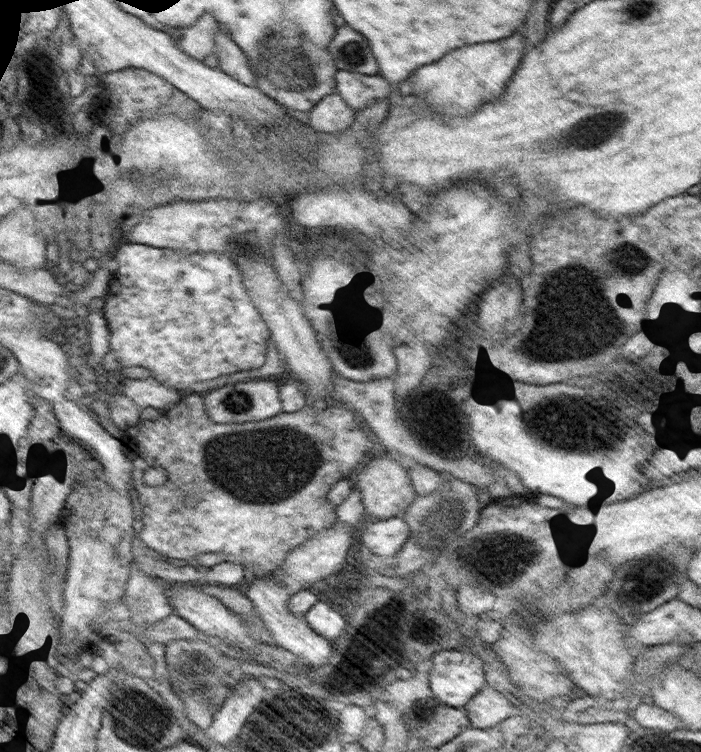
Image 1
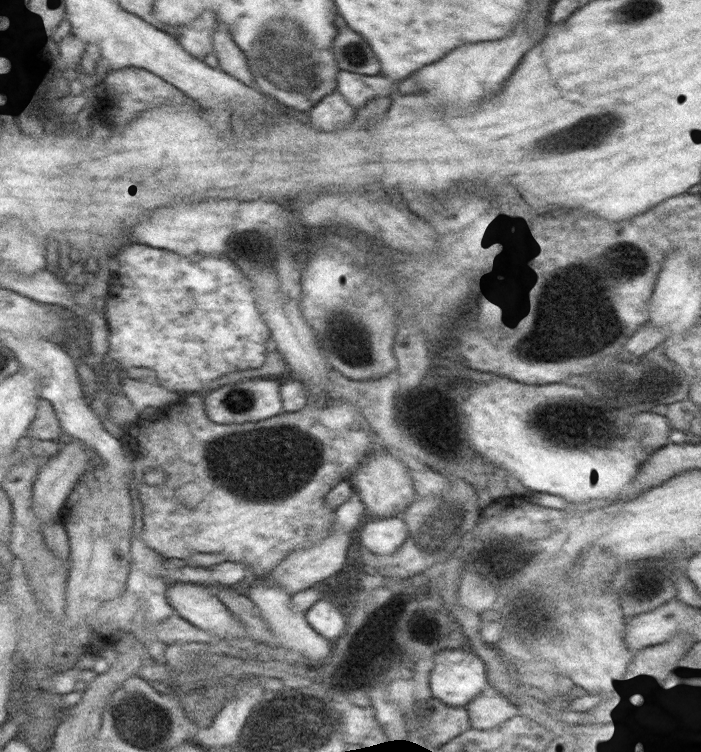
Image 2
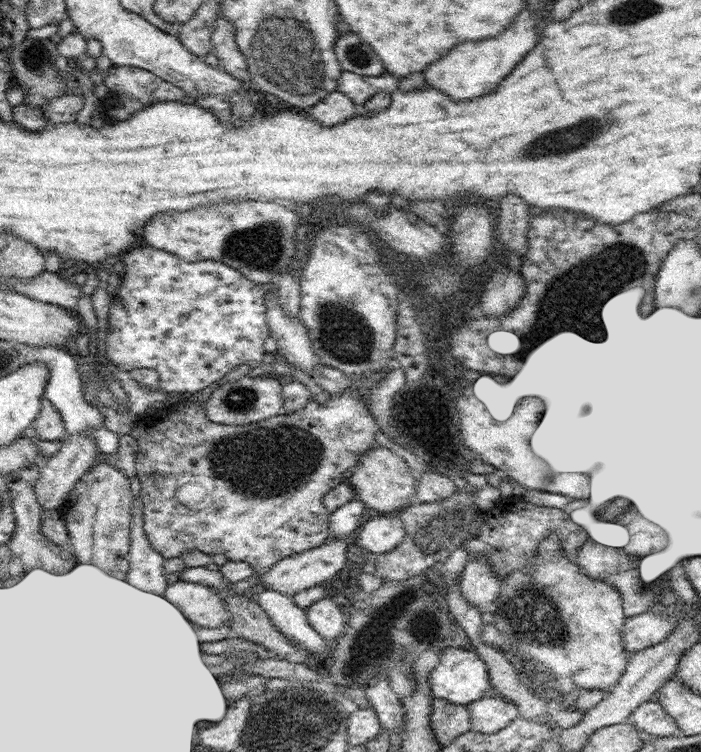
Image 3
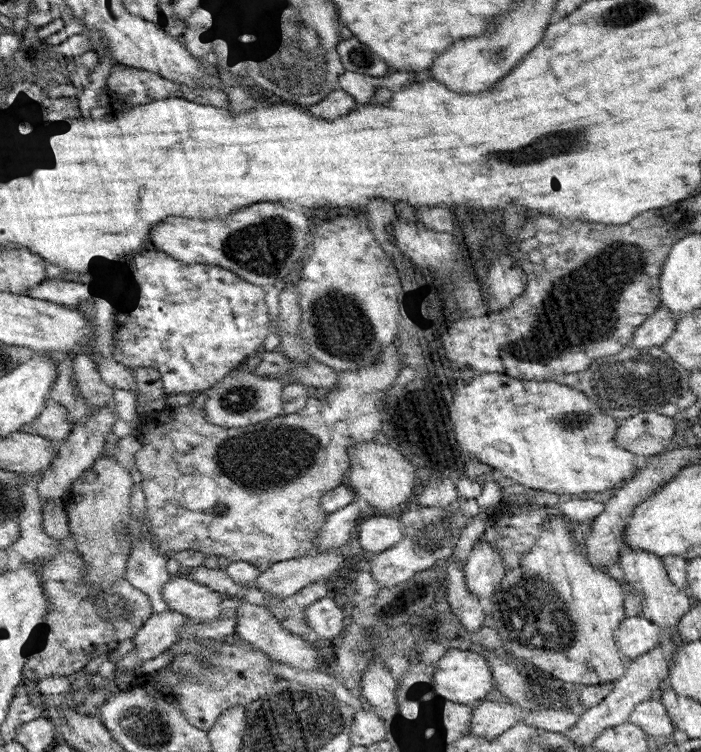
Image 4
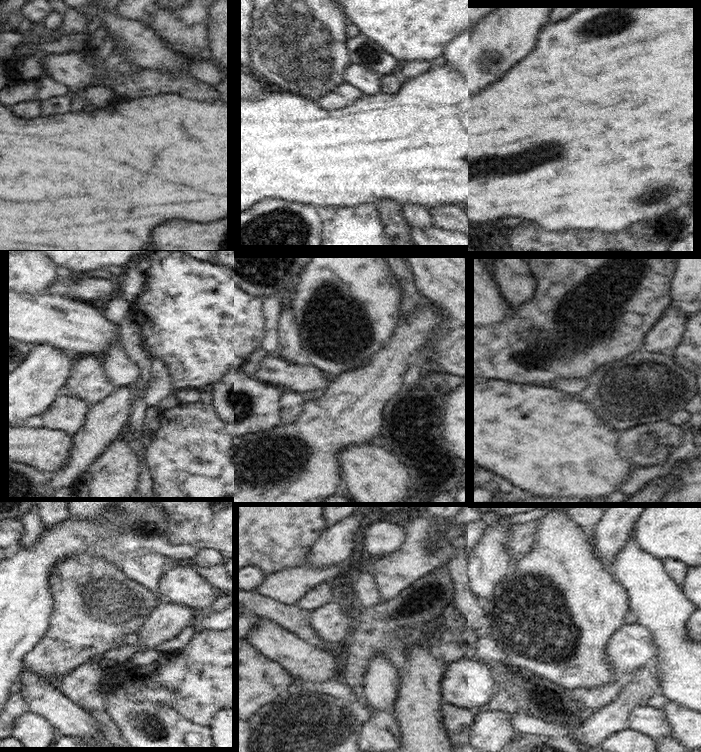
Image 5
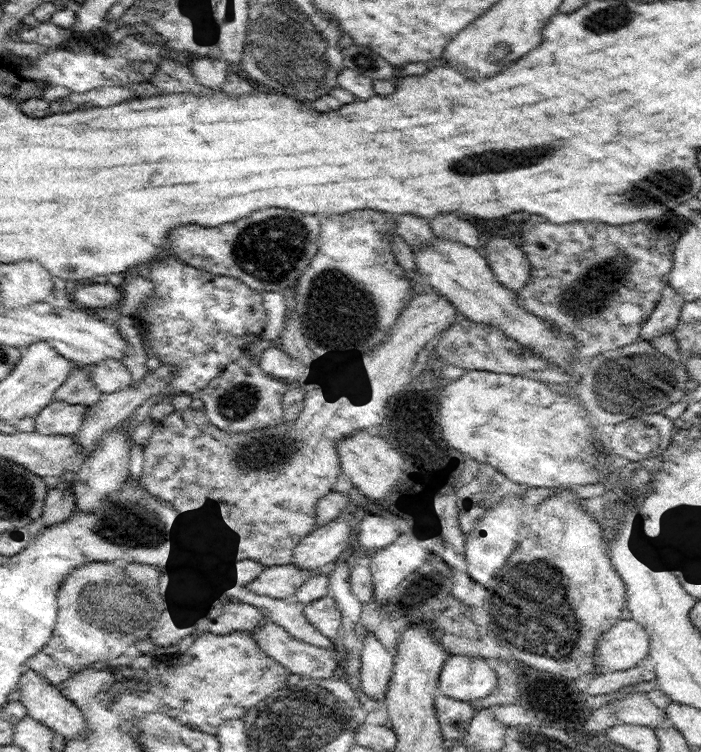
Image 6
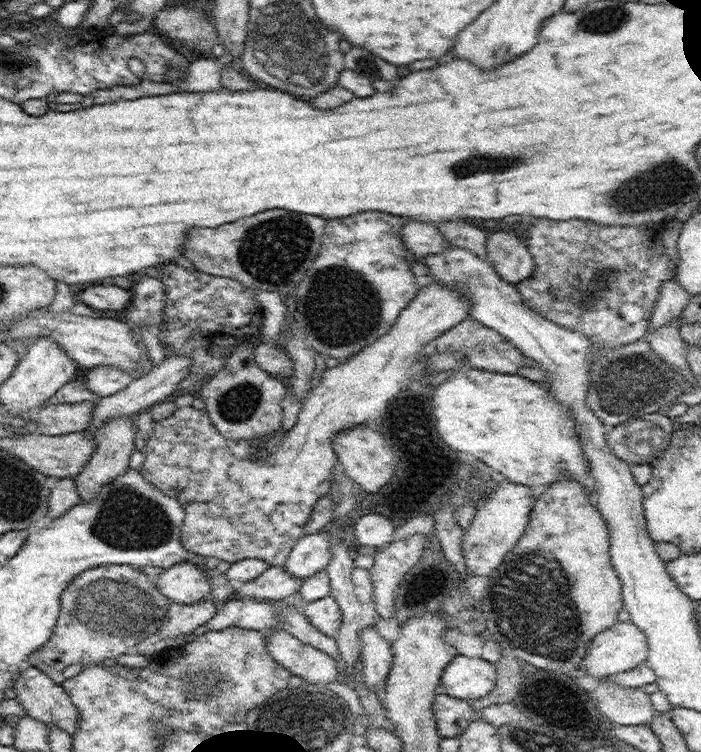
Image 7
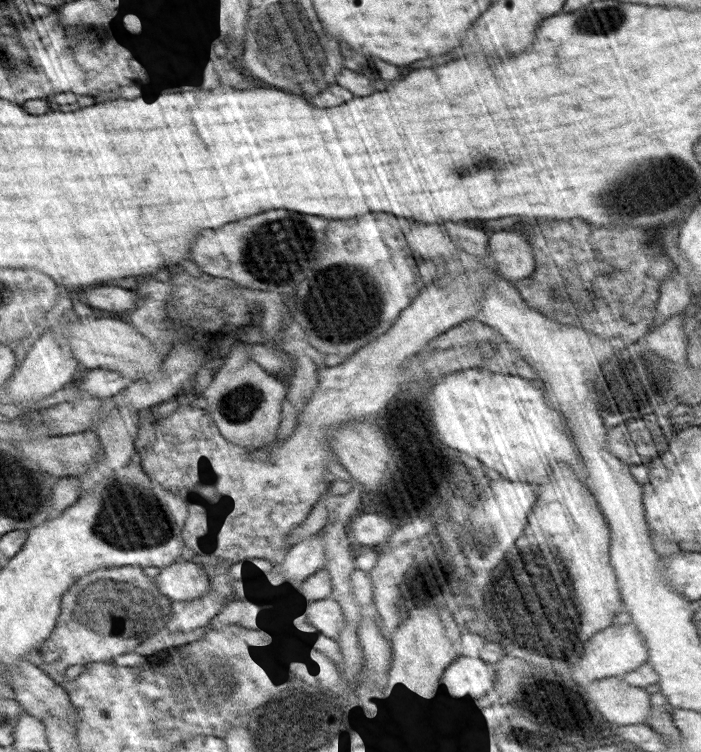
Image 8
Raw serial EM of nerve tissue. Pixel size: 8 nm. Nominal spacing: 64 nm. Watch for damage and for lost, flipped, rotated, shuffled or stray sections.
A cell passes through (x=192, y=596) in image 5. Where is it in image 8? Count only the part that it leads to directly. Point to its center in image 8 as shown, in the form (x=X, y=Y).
(x=183, y=580)

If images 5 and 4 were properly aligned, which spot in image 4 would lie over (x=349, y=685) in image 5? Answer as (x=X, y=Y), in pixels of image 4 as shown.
(x=344, y=679)

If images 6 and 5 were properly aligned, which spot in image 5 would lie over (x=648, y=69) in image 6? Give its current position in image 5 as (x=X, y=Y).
(x=640, y=76)

